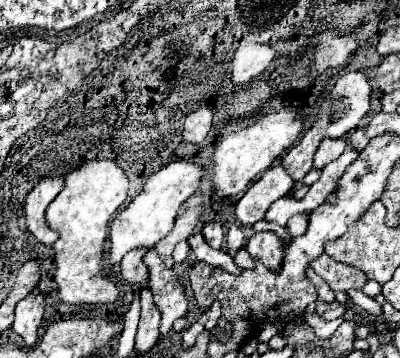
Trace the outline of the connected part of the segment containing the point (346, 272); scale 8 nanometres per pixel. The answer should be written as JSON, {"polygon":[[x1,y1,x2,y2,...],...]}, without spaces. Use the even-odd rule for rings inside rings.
{"polygon":[[320,255,318,261,312,263,312,267,322,263,322,267,328,269,328,277,330,279,326,283,330,285,330,289,334,289,334,291,348,291,348,289,362,289,364,287,366,277,358,269,354,269,350,265,344,265,344,263,334,265,334,259,332,261,320,261,320,259,324,259,324,255],[334,273,338,273,338,277,334,277]]}

